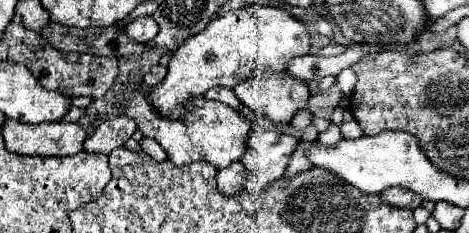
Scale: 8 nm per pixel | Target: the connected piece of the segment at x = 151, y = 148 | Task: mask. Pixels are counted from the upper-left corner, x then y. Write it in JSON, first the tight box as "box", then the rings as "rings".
{"box":[139,138,167,162],"rings":[[[141,138],[139,140],[143,152],[147,152],[151,158],[155,158],[157,162],[165,162],[167,160],[167,152],[153,140],[153,138]]]}

